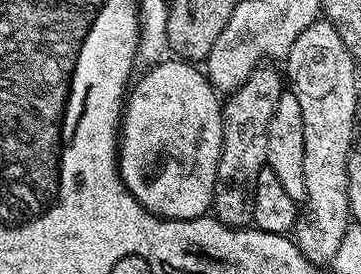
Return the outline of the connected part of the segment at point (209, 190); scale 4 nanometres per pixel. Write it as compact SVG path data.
M164 59L150 66L146 72L139 82L134 82L125 101L121 122L121 144L117 149L119 174L122 175L127 190L150 213L159 217L169 217L173 221L188 221L194 217L202 217L212 208L215 200L215 176L223 146L223 110L220 94L207 80L206 72L189 61Z

